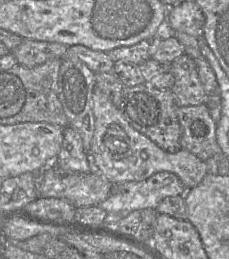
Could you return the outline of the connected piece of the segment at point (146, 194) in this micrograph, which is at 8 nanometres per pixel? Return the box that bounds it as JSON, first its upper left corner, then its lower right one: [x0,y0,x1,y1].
[96,172,187,230]

